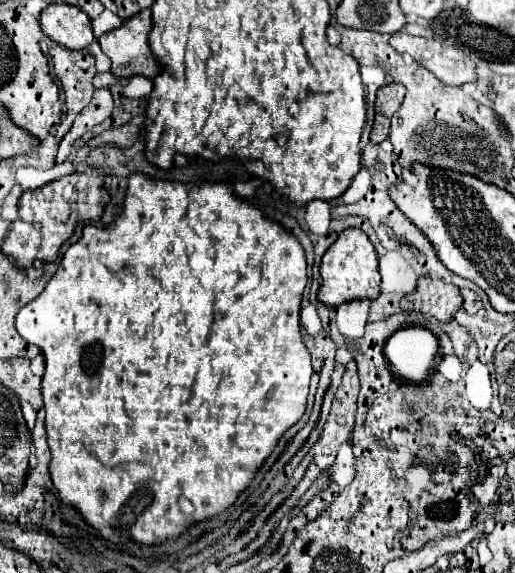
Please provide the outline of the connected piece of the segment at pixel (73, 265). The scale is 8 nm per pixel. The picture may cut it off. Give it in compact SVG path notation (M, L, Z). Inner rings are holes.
M140 172L132 174L122 214L118 214L106 230L86 226L82 238L66 250L44 292L16 314L16 330L20 336L38 346L46 358L46 374L42 376L46 410L44 428L52 452L50 478L58 498L66 506L76 508L88 526L116 546L158 546L182 536L192 524L210 520L228 510L250 486L254 474L274 452L286 430L306 412L312 366L300 328L300 300L304 286L306 258L298 238L280 224L264 218L260 210L242 198L234 196L232 186L180 184L150 180ZM180 497L184 498L182 503L179 503Z

